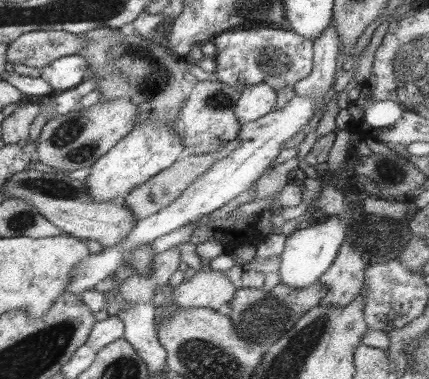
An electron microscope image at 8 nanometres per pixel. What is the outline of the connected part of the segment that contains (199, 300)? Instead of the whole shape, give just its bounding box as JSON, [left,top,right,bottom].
[170,264,238,311]

